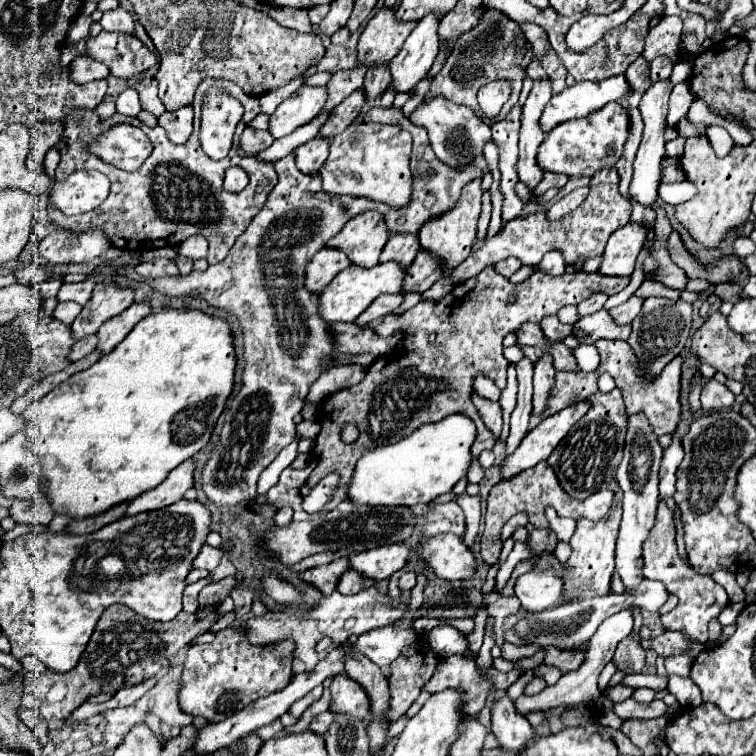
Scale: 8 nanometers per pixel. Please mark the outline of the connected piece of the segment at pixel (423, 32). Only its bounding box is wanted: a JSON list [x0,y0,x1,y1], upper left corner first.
[389,15,439,93]

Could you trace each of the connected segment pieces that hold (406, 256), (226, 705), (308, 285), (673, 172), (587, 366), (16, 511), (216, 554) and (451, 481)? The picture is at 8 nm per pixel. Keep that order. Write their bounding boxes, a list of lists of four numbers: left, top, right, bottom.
[[379,235,421,271],[179,627,293,723],[305,247,349,293],[661,157,683,183],[577,343,600,372],[9,499,53,527],[193,545,223,571],[347,415,475,507]]

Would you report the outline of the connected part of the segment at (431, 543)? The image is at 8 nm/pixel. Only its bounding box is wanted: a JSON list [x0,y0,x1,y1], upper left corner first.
[421,533,475,579]

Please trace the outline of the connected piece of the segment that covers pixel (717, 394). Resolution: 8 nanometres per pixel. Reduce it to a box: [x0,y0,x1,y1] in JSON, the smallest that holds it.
[701,379,735,413]

